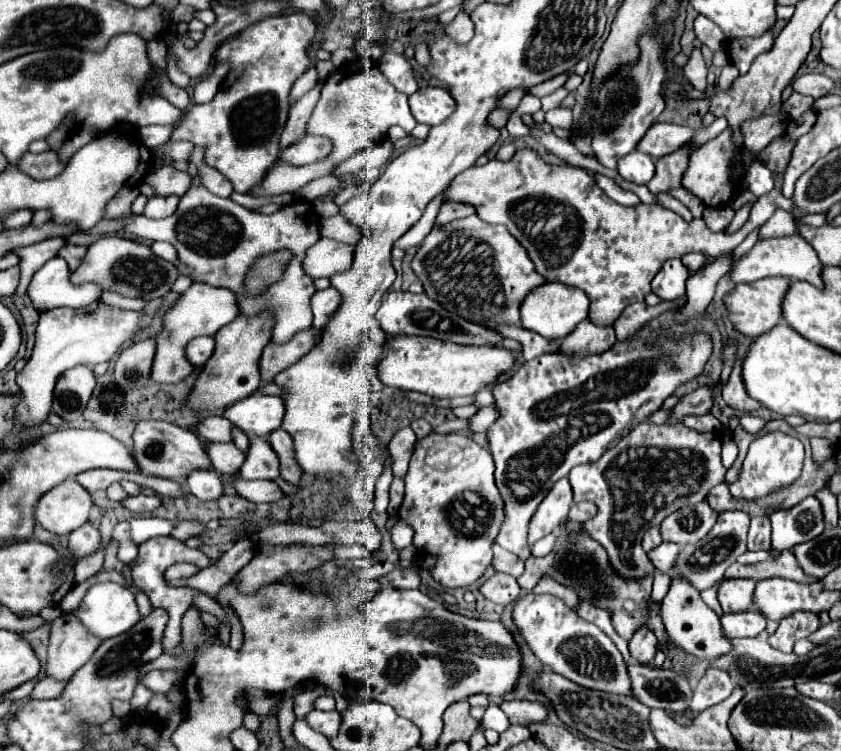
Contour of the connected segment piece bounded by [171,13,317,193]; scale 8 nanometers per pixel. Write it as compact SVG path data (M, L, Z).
M305 13L267 17L249 25L215 51L215 61L229 61L231 71L223 79L213 101L193 105L171 139L205 145L205 163L221 171L237 193L251 193L265 173L279 161L279 137L289 115L289 91L295 79L309 67L307 45L315 37L317 23Z

